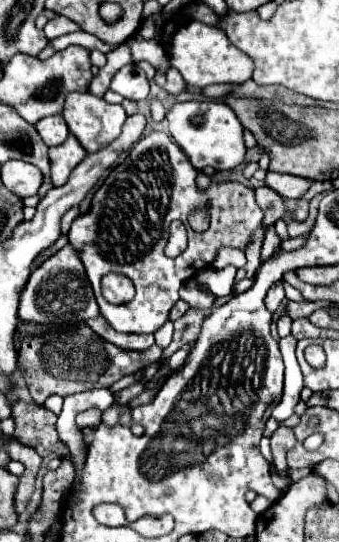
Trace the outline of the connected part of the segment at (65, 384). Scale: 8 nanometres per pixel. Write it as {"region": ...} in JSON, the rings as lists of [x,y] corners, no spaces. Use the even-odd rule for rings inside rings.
{"region":[[[84,325],[70,333],[44,333],[40,337],[26,337],[18,351],[18,367],[24,373],[24,381],[30,387],[32,399],[42,405],[52,393],[64,397],[94,387],[110,387],[124,375],[132,375],[160,361],[162,351],[164,349],[156,343],[146,351],[124,351],[108,341],[102,341],[90,327]]]}

